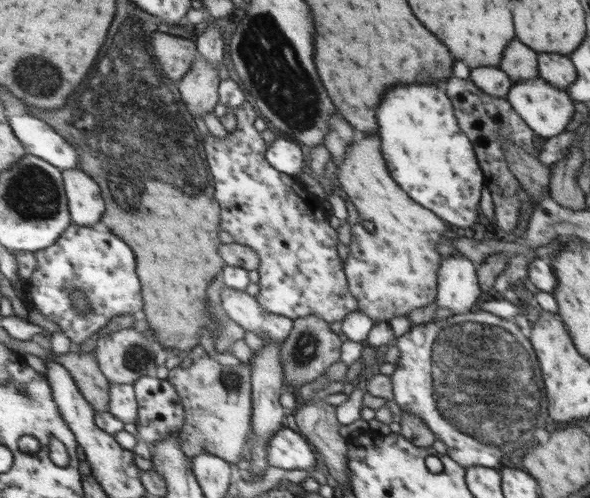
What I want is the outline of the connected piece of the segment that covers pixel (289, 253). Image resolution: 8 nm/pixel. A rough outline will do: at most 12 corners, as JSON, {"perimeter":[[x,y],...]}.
{"perimeter":[[245,101],[205,138],[222,228],[260,257],[261,306],[357,310],[337,231],[266,157]]}

